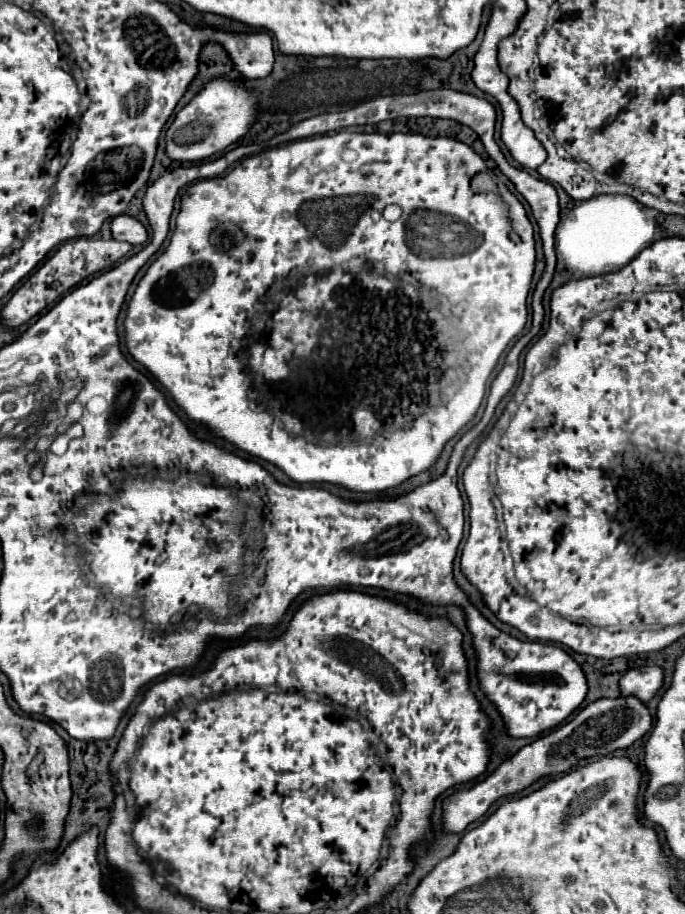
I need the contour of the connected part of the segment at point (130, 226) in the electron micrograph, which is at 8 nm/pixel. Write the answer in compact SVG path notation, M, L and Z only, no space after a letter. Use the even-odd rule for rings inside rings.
M118 215L112 219L112 235L116 241L128 241L132 245L142 245L148 239L144 225L128 215Z

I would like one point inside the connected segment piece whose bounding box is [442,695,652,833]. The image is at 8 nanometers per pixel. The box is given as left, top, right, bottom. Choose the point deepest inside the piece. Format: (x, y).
(600, 728)

